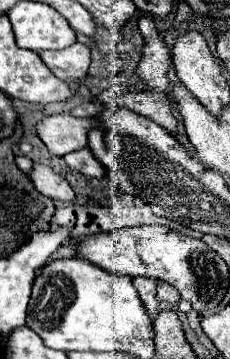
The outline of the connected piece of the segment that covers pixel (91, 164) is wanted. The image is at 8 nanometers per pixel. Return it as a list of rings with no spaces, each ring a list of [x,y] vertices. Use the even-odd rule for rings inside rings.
[[[79,149],[79,151],[67,153],[63,159],[73,171],[79,171],[85,177],[103,177],[105,175],[105,165],[99,163],[89,149]]]

